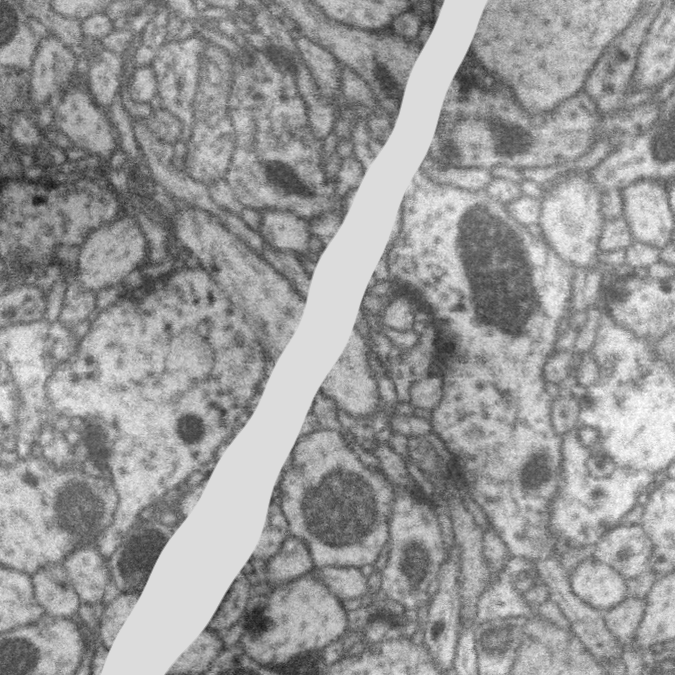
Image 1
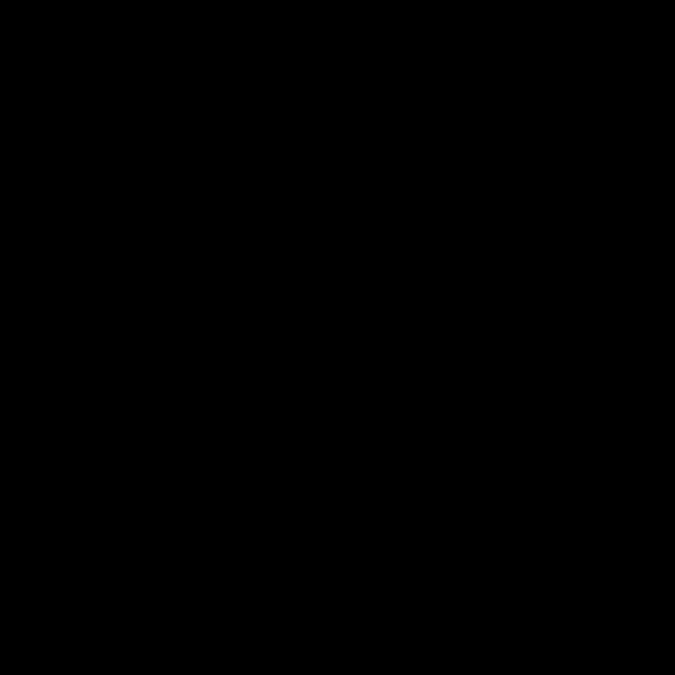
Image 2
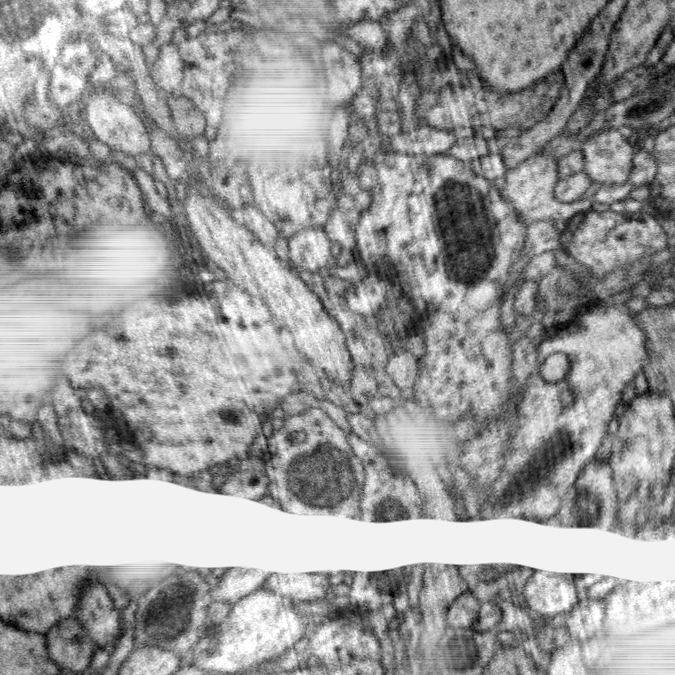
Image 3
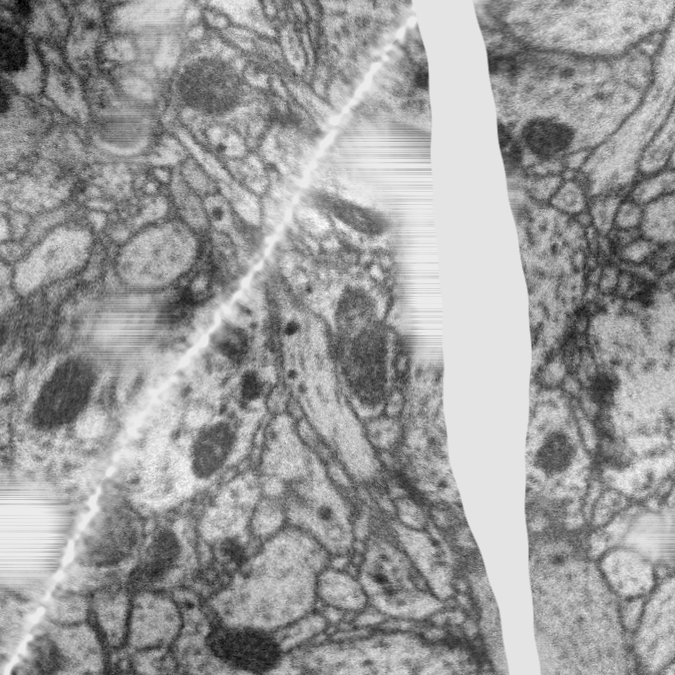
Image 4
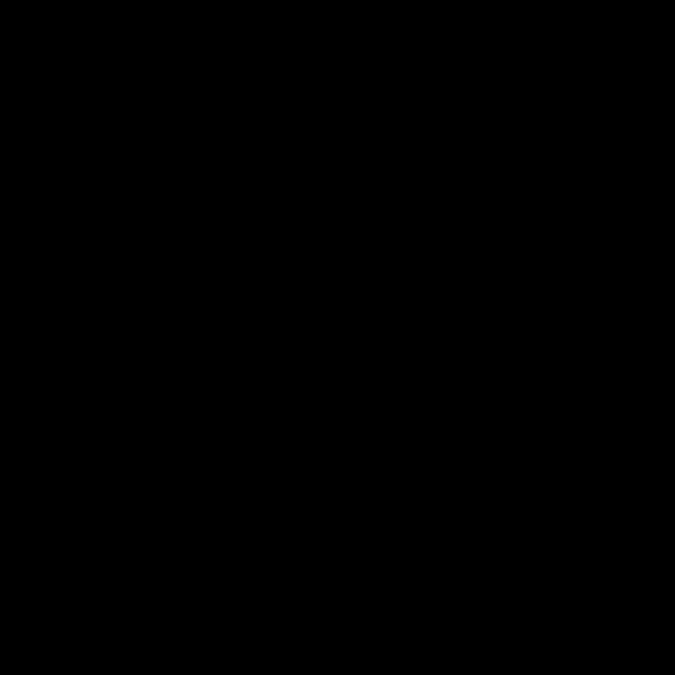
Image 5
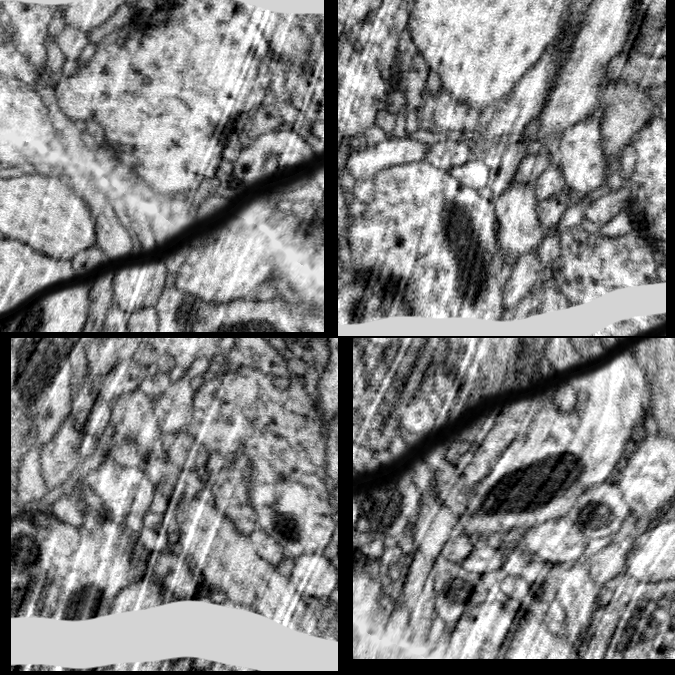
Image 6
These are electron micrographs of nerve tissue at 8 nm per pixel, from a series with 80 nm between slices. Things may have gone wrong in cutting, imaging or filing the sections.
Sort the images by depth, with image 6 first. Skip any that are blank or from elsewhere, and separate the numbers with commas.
6, 3, 1, 4

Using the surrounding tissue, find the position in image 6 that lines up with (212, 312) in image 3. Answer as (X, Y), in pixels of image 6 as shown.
(189, 28)

